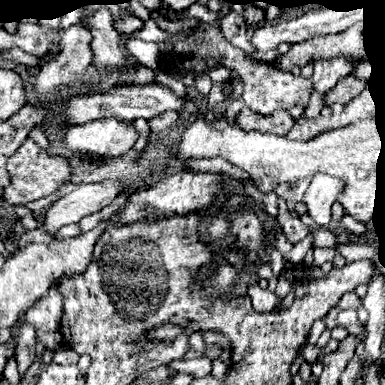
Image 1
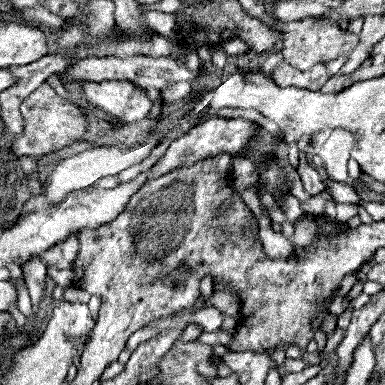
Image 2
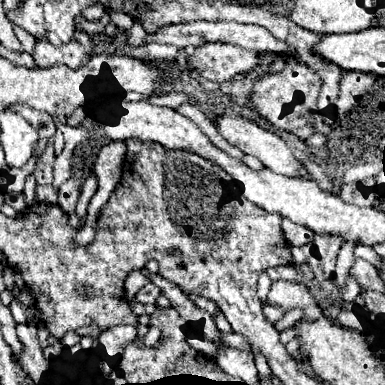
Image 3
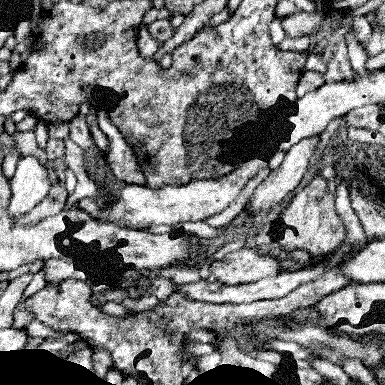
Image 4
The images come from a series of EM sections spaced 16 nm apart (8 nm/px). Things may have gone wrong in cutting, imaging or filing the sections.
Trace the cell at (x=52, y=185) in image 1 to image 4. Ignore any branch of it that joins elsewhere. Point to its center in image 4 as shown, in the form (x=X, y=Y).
(x=309, y=219)

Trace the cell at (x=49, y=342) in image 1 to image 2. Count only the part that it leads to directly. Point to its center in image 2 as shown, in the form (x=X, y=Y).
(x=63, y=281)

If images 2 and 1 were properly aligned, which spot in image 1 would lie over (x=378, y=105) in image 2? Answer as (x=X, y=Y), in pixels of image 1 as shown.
(x=354, y=154)

